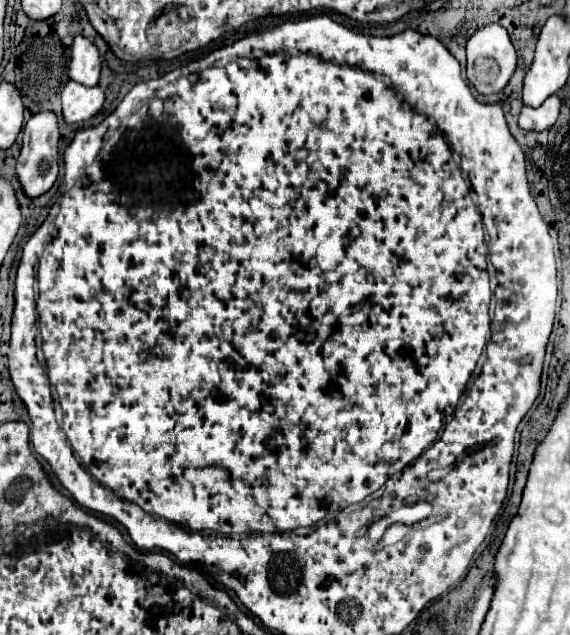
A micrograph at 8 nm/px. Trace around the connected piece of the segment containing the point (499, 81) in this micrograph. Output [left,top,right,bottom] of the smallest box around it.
[466,23,518,95]

